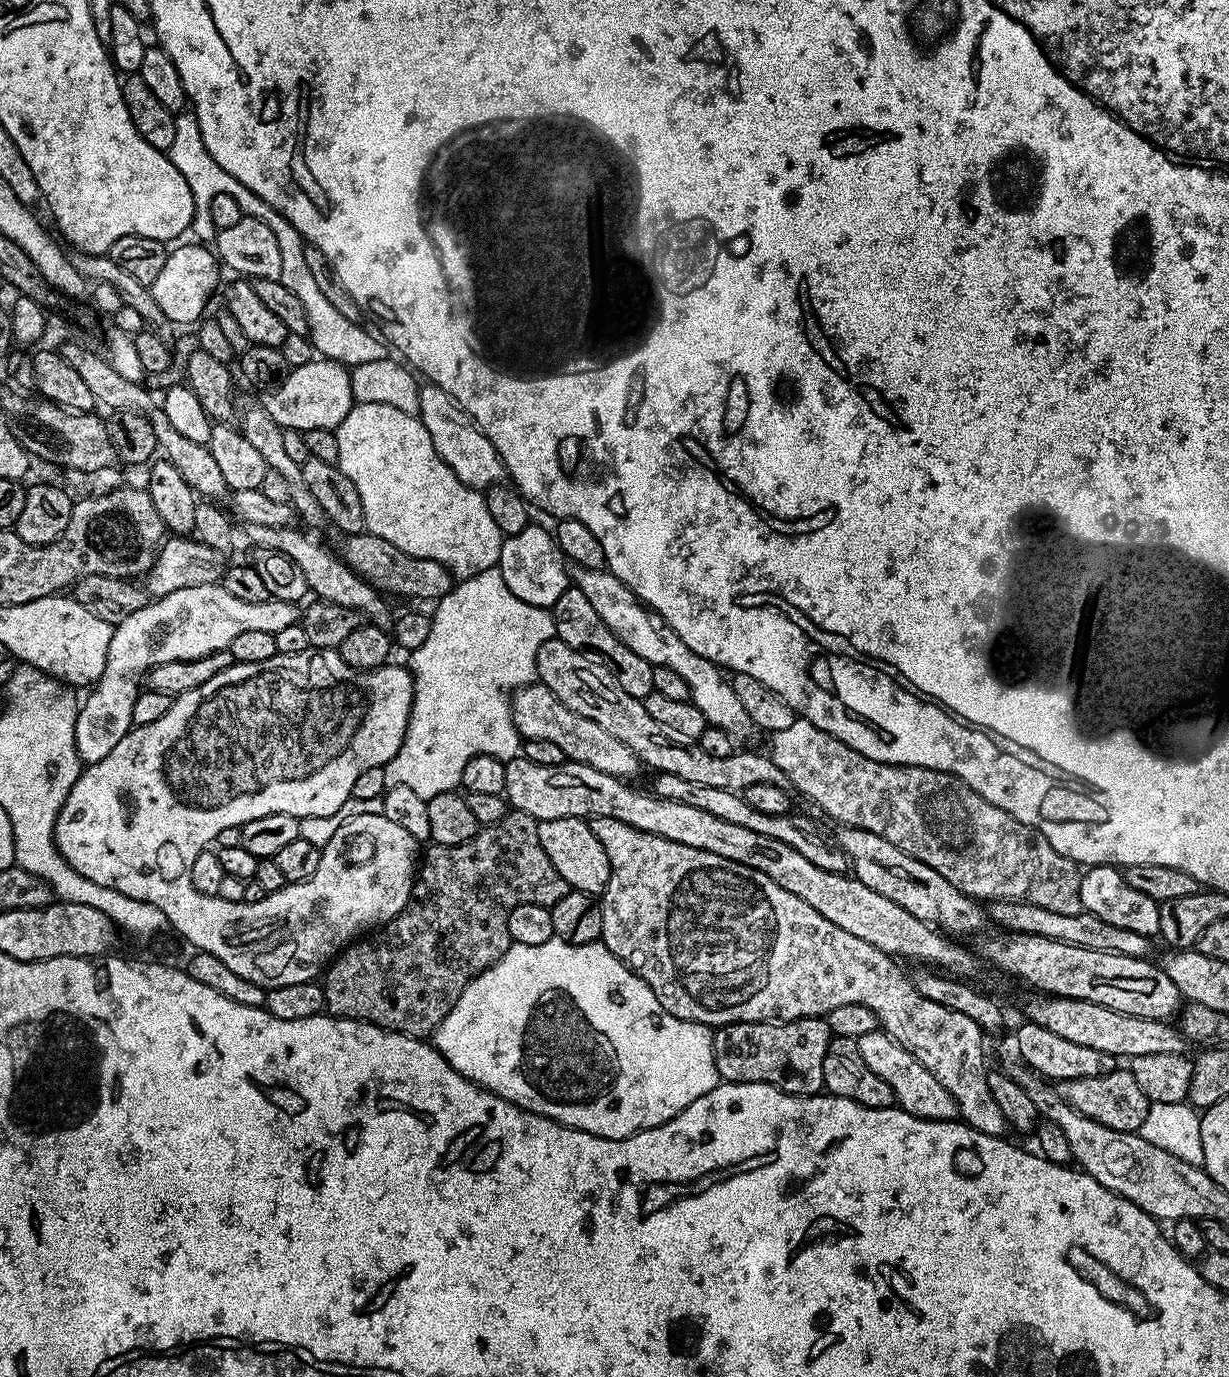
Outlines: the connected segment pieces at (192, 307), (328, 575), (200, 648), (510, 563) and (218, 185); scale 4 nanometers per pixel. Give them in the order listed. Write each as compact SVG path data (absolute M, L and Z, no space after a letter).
M200 242L191 243L181 243L176 246L178 248L173 247L169 251L165 265L162 266L161 273L152 285L149 285L154 302L161 307L169 323L176 326L194 321L197 323L203 317L202 312L212 292L217 288L220 272L222 273L219 259L207 245Z
M247 525L248 540L253 549L265 548L278 550L286 554L294 562L294 566L302 569L306 577L309 593L317 600L325 600L334 606L346 606L350 610L358 610L363 614L369 625L376 625L382 629L391 629L394 623L394 612L388 609L389 601L377 591L370 581L359 576L336 553L327 552L316 541L310 540L304 533L298 532L294 526L275 528L274 526Z
M220 582L206 586L186 586L186 590L174 590L174 594L149 599L148 604L142 606L142 610L130 614L130 618L122 618L122 622L113 627L106 670L102 670L94 685L92 691L96 692L83 697L74 726L74 742L81 761L85 765L102 762L106 754L110 754L114 746L118 746L118 742L122 742L122 738L126 738L132 731L134 702L140 697L142 681L152 669L168 662L186 662L194 658L206 658L206 654L223 652L228 649L230 642L234 642L234 638L238 638L238 634L244 633L245 630L266 630L275 633L297 623L301 616L301 609L291 600L242 602L242 598L234 598L234 594L230 594L230 590L226 590Z
M529 522L526 530L518 530L518 534L505 536L498 567L514 598L522 598L530 606L551 610L570 586L570 568L555 535L536 522Z
M185 110L176 116L174 122L174 146L170 146L166 153L169 160L186 178L186 186L190 186L190 194L194 194L194 218L190 229L191 235L197 241L208 242L213 239L214 229L210 222L210 198L214 194L230 194L238 206L242 206L242 212L246 216L258 218L265 222L277 239L278 250L281 251L282 263L279 279L288 290L293 291L302 301L302 306L306 308L308 322L308 337L312 342L313 349L323 357L330 360L338 360L344 367L351 368L354 365L362 365L367 362L376 362L389 359L389 345L378 336L372 336L364 330L362 325L338 314L326 296L315 284L315 279L307 267L305 250L306 242L295 226L280 212L274 210L268 203L264 202L252 190L242 186L234 174L226 174L214 158L210 158L210 150L202 142L202 130L198 130L198 118L196 113Z

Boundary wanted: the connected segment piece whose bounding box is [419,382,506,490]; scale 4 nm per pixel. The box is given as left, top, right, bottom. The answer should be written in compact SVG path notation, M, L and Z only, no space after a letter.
M425 383L420 389L420 421L426 426L430 434L430 442L434 442L434 450L458 474L466 486L477 490L487 490L494 484L499 484L505 479L504 463L494 450L490 438L482 434L482 430L465 413L464 409L452 399L446 390L442 390L437 384Z

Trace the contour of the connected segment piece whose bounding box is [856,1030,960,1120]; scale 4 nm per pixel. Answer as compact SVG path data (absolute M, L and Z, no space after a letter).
M877 1030L862 1034L856 1039L856 1045L858 1054L862 1054L862 1062L866 1062L866 1066L870 1066L886 1086L890 1086L896 1104L905 1112L923 1120L956 1120L959 1117L960 1107L950 1090L946 1090L946 1086L942 1086L942 1082L938 1082L938 1078L934 1078L918 1058L914 1058L914 1054L907 1052L897 1040L891 1040L887 1032Z

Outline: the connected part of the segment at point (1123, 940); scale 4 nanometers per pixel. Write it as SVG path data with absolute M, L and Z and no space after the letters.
M993 900L986 908L989 919L1001 924L1001 929L1009 933L1029 933L1032 936L1048 937L1051 940L1064 941L1067 944L1081 945L1084 949L1098 949L1123 956L1151 957L1153 937L1134 934L1134 930L1122 930L1122 926L1113 926L1089 912L1077 915L1057 914L1032 903L1016 900Z

